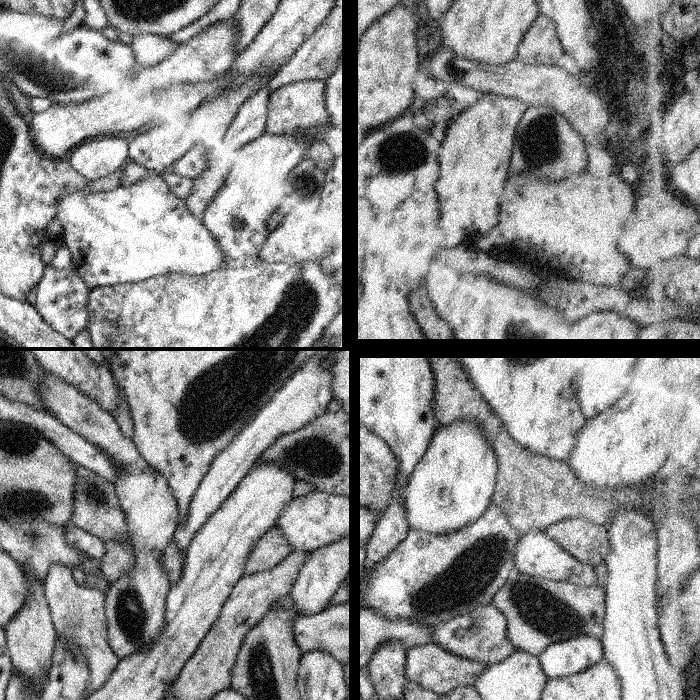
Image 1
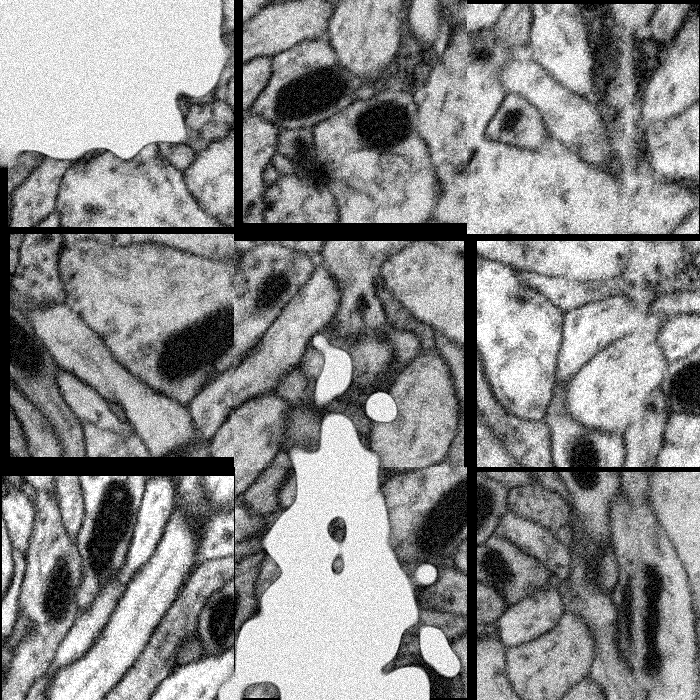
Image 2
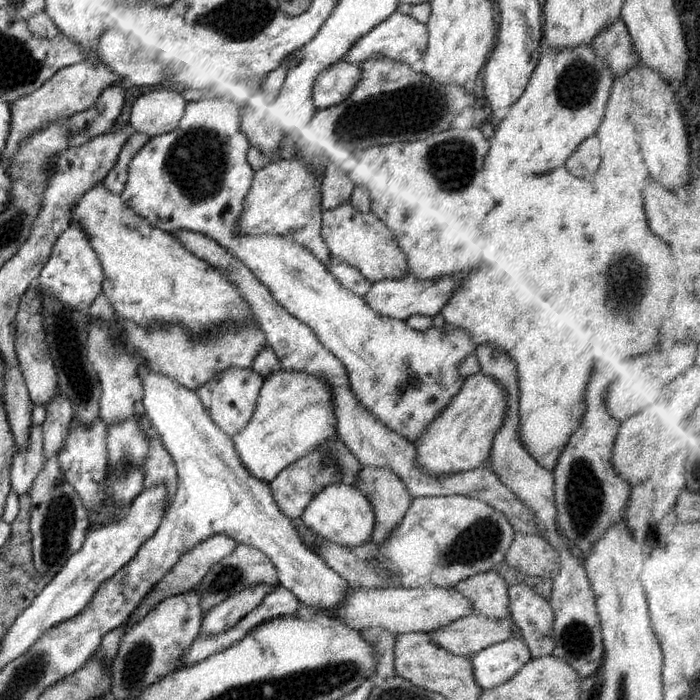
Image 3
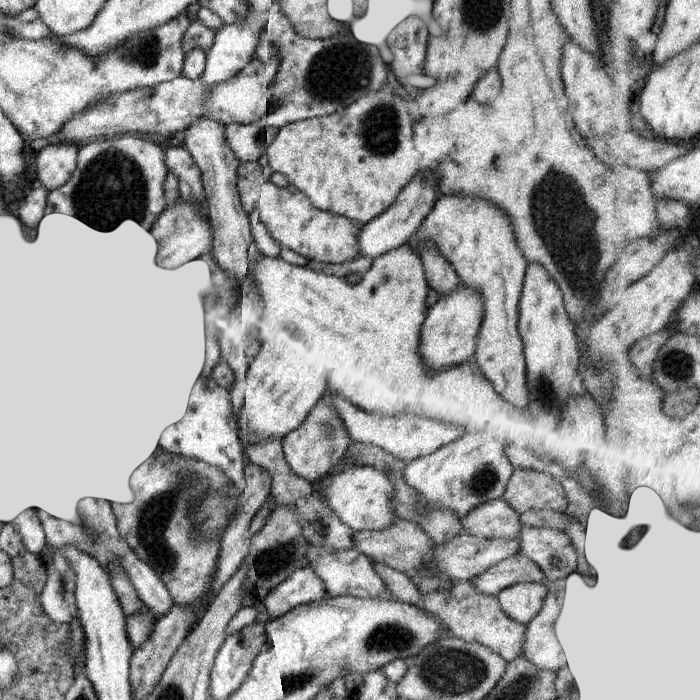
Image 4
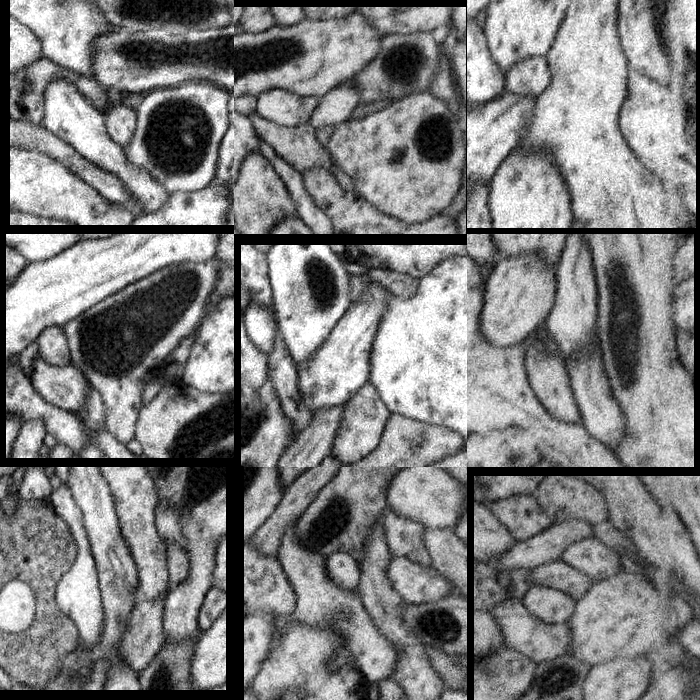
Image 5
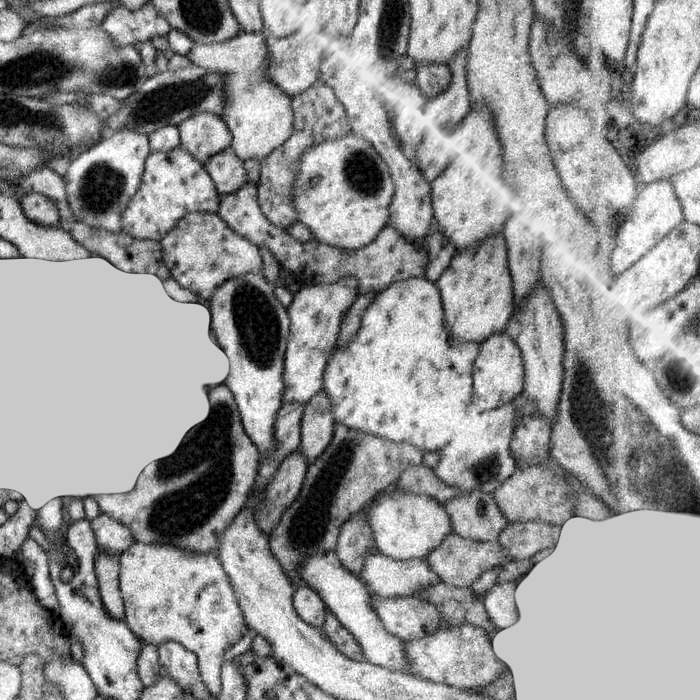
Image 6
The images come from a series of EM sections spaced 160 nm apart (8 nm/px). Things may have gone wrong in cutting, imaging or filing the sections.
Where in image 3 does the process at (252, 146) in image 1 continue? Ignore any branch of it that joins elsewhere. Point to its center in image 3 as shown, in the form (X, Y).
(283, 199)

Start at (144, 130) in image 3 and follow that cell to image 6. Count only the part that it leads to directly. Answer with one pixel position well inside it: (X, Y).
(39, 209)

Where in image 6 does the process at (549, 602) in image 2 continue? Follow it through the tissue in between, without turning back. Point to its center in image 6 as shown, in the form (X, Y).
(511, 608)

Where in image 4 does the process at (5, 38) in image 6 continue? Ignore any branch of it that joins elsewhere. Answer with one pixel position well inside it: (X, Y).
(68, 8)

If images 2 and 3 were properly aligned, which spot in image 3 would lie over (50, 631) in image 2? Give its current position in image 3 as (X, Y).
(39, 577)

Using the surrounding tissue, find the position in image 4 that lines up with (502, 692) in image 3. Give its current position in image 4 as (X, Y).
(532, 629)

